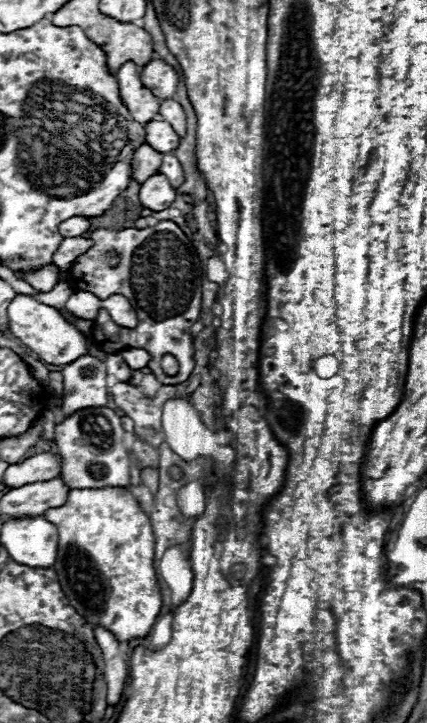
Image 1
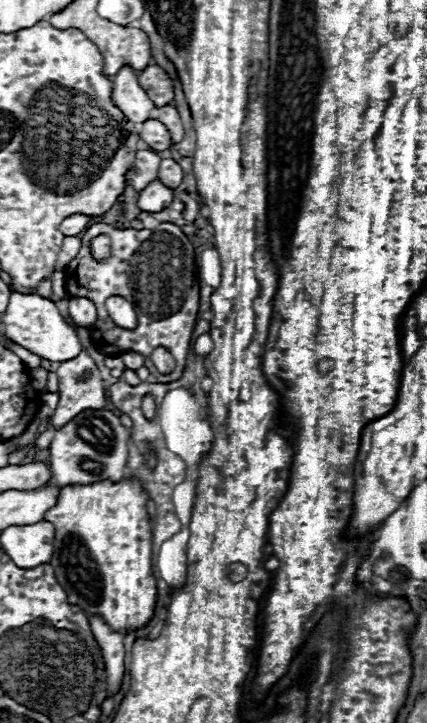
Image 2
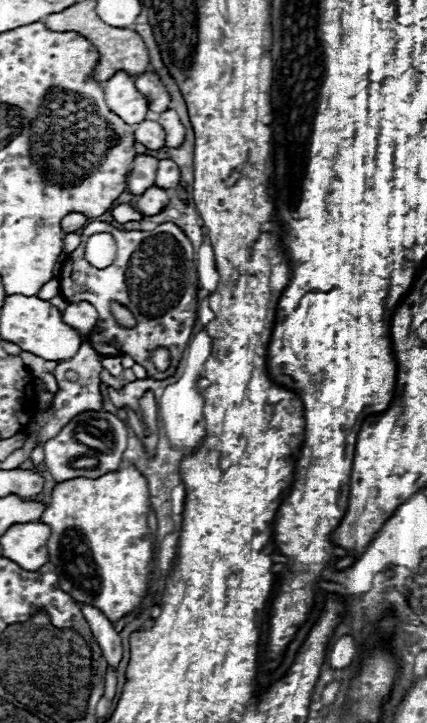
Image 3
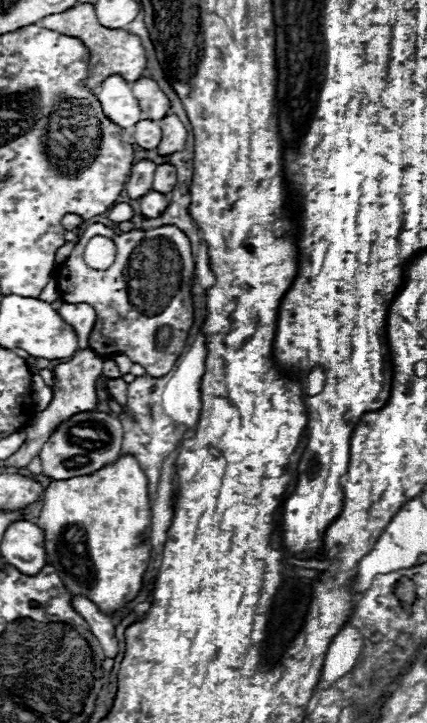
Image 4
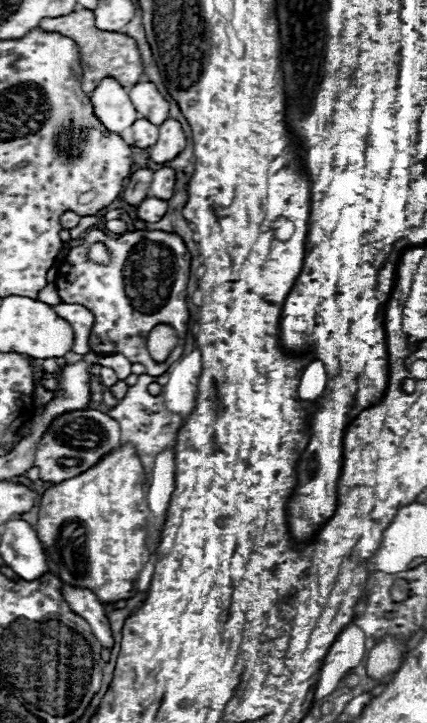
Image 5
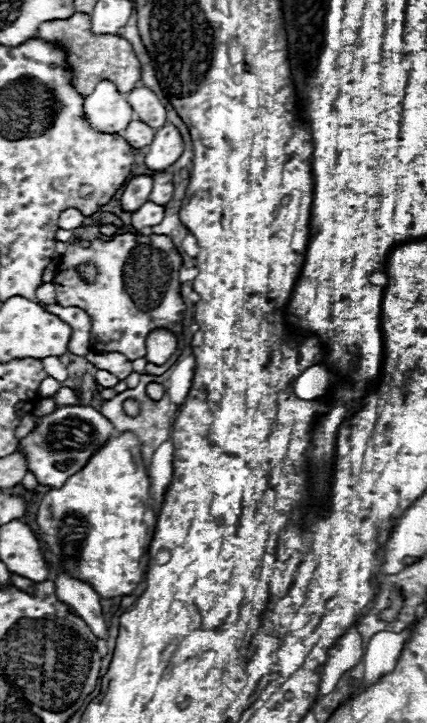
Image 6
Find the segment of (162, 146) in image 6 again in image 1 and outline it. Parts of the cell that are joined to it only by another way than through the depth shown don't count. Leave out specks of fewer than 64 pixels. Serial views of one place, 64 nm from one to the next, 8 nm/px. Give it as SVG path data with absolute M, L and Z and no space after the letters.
M174 98L162 100L160 118L170 122L170 126L174 126L174 130L178 130L178 136L186 134L186 114L184 114L184 108L180 106L178 100L174 100Z

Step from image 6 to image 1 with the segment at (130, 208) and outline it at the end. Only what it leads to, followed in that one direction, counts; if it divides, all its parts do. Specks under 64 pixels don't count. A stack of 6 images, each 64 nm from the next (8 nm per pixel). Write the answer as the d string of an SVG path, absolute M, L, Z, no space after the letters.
M144 142L134 152L134 158L132 158L132 178L142 184L142 182L146 182L146 178L150 178L150 174L158 172L160 164L162 164L162 154L156 152L150 144Z

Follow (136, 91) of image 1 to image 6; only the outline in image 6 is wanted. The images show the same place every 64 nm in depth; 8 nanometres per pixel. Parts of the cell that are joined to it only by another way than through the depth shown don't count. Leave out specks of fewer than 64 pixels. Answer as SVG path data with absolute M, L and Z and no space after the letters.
M102 80L96 84L94 92L84 98L84 110L90 126L108 134L124 132L134 114L124 94L118 92L116 84L110 80Z

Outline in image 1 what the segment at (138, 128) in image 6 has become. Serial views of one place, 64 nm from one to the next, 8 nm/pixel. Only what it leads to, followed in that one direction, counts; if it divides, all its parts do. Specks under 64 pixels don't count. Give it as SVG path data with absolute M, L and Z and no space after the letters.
M154 120L154 122L148 122L146 128L148 128L146 142L150 142L150 146L154 146L154 150L166 154L166 152L172 152L178 148L180 136L174 132L174 128L168 122Z

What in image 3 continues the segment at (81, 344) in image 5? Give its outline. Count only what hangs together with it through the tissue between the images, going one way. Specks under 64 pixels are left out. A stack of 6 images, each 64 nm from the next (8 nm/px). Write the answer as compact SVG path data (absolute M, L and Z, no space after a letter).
M82 300L82 302L70 302L68 308L62 312L62 318L66 324L74 326L82 336L86 336L96 326L98 312L90 302Z

